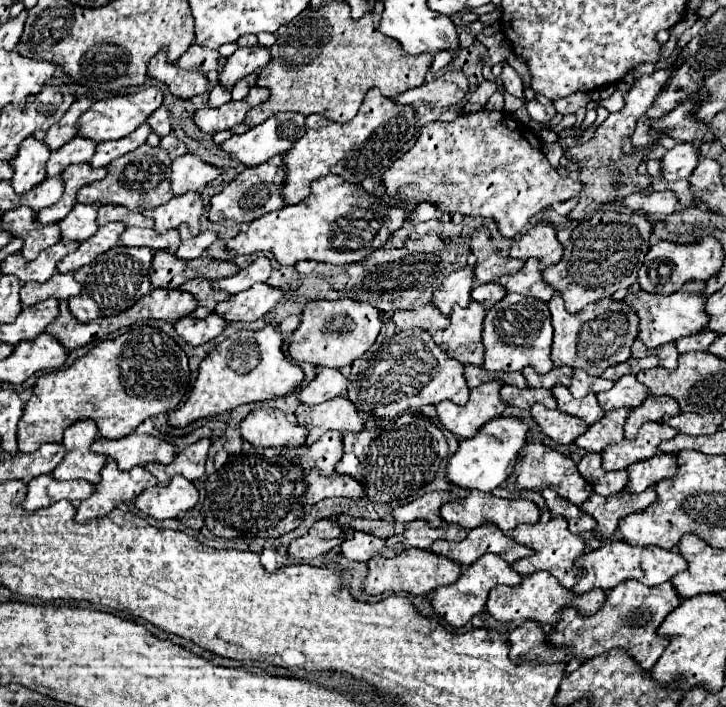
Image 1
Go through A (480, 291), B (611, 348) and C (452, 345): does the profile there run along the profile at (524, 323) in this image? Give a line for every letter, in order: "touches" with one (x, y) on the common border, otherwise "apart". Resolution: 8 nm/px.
A: touches (496, 302)
B: touches (552, 334)
C: touches (481, 338)

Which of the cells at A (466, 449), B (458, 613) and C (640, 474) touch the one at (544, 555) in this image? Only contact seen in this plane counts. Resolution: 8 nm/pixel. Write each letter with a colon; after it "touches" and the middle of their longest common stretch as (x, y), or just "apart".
A: apart
B: touches (515, 571)
C: apart

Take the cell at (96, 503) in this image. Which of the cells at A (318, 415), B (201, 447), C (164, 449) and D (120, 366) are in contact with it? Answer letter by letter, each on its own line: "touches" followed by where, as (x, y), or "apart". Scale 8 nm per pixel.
A: apart
B: touches (151, 473)
C: touches (120, 468)
D: apart

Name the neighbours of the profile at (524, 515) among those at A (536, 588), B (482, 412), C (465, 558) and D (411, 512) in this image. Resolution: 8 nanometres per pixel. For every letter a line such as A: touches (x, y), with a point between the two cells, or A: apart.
A: apart
B: apart
C: touches (492, 524)
D: touches (440, 509)

